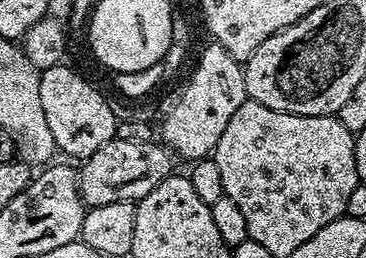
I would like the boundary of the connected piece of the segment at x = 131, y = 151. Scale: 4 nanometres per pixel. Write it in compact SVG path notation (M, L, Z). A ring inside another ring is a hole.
M117 138L109 140L104 142L104 146L100 146L100 150L96 150L96 154L81 161L82 168L77 169L78 194L87 208L108 206L112 202L137 202L152 194L152 190L156 190L156 186L160 186L164 178L172 175L175 171L173 159L175 157L170 149L161 142L124 142Z

